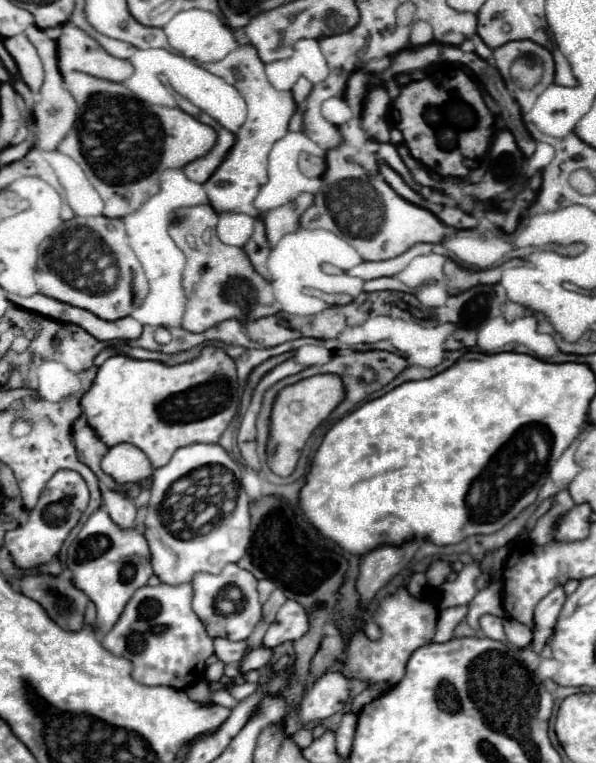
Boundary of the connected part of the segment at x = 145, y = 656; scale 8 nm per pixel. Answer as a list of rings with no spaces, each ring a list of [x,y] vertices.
[[[144,585],[122,611],[114,629],[102,637],[102,645],[132,663],[132,677],[142,685],[168,685],[186,689],[202,679],[206,659],[214,653],[212,637],[192,611],[192,585]]]

